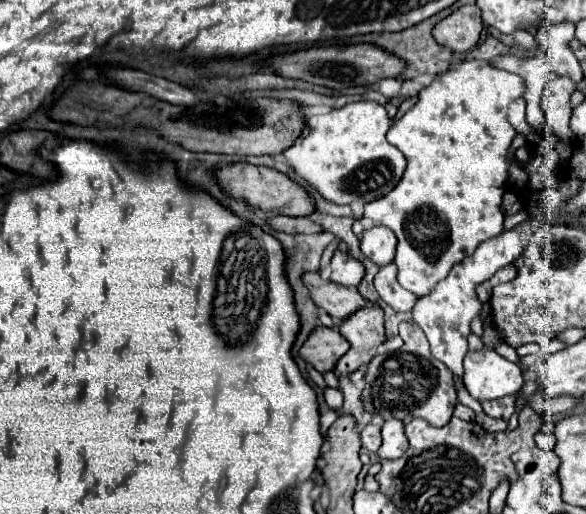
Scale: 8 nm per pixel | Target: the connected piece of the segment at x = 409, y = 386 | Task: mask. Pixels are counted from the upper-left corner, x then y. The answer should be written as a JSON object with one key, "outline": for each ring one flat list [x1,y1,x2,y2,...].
{"outline":[[402,322,400,336,404,340,404,346,400,350,414,356,390,356,390,358,374,356,374,360,370,360,364,374,366,384,360,398,362,406,368,414,380,416,382,420,392,420,392,418,406,420,408,416,412,416,412,418,424,418,428,424,434,426,444,426,452,418,454,406,458,404,456,390,450,380,450,370,440,360,432,358,428,340,422,328,418,328,414,322]]}

